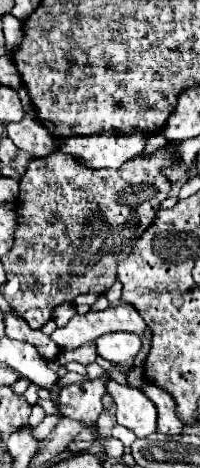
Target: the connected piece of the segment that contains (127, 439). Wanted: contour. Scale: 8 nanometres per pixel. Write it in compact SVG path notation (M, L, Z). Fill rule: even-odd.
M113 426L113 432L111 432L111 436L113 438L117 438L117 440L121 440L125 446L131 446L131 442L135 440L135 436L127 430L127 428L123 428L123 426Z

